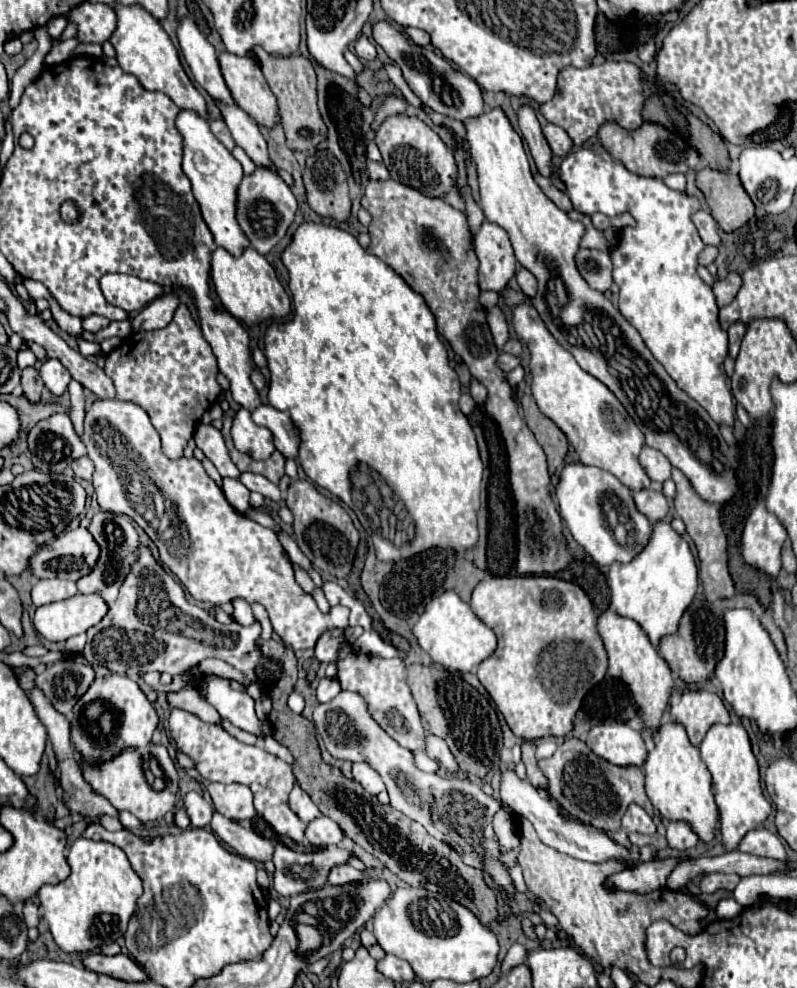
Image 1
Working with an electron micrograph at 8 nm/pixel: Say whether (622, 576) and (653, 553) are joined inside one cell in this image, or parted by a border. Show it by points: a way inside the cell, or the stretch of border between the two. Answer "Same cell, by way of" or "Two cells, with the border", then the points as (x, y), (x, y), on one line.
Same cell, by way of (640, 568)

